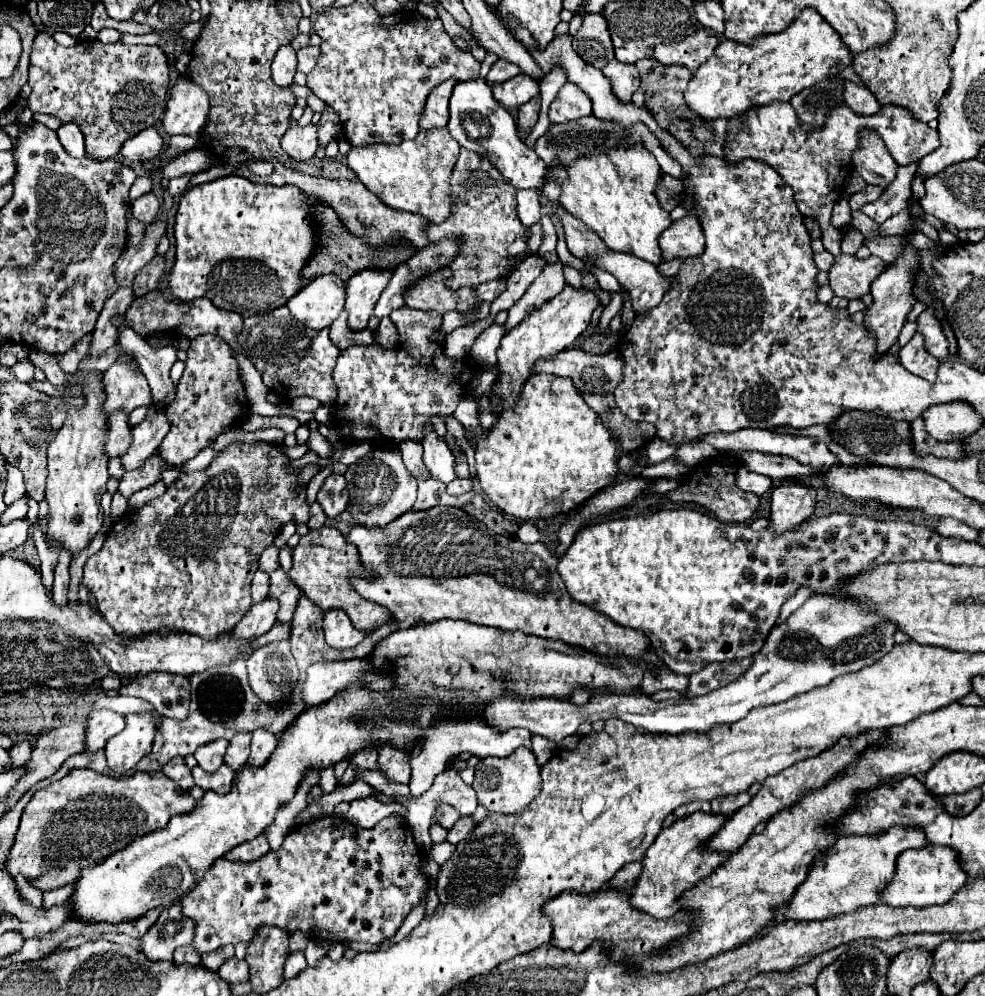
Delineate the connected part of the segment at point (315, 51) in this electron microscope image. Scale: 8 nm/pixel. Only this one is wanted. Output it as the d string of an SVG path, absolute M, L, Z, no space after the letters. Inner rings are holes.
M306 46L306 48L296 50L296 56L298 56L298 70L304 72L304 74L308 74L308 72L316 66L318 54L320 54L320 48L318 48L318 46Z

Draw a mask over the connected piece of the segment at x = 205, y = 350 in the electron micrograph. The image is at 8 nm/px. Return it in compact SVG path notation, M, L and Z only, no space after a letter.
M198 336L190 340L184 374L176 386L174 400L166 406L166 416L172 426L158 452L170 466L182 466L210 446L226 428L238 424L248 412L250 404L232 348L218 336Z

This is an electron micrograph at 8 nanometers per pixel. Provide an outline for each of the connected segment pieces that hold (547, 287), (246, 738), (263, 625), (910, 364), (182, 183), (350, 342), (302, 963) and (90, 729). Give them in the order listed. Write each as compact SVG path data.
M562 262L546 264L542 274L528 286L524 296L508 310L508 320L504 324L506 330L520 324L522 318L526 318L536 306L540 306L546 300L550 300L552 296L556 296L564 288L564 284L566 284L564 282L564 264Z
M242 732L242 734L236 734L232 740L230 740L230 746L224 754L224 762L234 768L234 770L240 770L248 756L250 756L250 738L252 734L250 732Z
M266 596L262 602L252 604L242 622L236 624L230 636L234 636L234 640L256 640L264 636L276 622L278 608L280 608L278 600L270 596Z
M914 334L910 338L910 342L906 346L900 348L900 364L912 372L914 376L920 376L928 382L934 382L936 380L936 370L938 370L938 360L928 354L928 350L924 348L924 340L922 340L922 334Z
M185 175L179 178L174 178L169 181L168 191L172 196L182 195L185 192L186 185L189 184L192 175Z
M346 310L340 312L340 316L334 320L334 324L330 326L330 338L334 340L334 344L338 344L338 348L348 348L348 346L354 346L354 344L374 344L374 338L372 338L372 330L362 330L362 332L350 332L350 326L346 324L348 316L346 316Z
M292 952L286 960L286 966L284 966L284 978L290 980L292 976L298 976L298 972L302 972L306 968L306 958L304 958L304 952Z
M92 710L88 716L86 726L86 740L84 750L86 752L98 752L104 750L106 740L116 736L124 730L124 716L112 712L112 710Z

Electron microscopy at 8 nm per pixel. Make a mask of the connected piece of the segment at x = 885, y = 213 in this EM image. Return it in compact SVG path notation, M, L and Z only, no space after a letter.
M908 164L908 166L898 166L894 184L890 184L886 188L886 192L870 204L864 204L860 210L870 216L872 220L876 220L878 224L882 224L884 220L888 220L890 216L902 212L908 204L908 200L912 198L912 180L916 176L918 164Z

